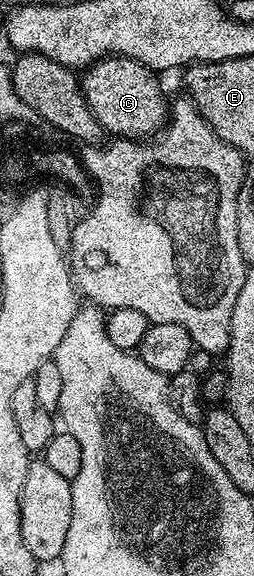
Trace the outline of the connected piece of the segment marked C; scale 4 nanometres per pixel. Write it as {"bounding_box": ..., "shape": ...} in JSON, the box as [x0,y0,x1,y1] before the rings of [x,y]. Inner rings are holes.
{"bounding_box":[82,57,168,139],"shape":[[[104,57],[85,70],[82,93],[107,134],[114,133],[110,135],[122,139],[149,139],[165,126],[168,101],[166,105],[166,97],[154,77],[157,76],[146,66],[127,57]]]}

